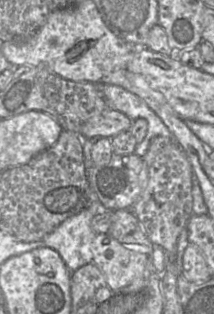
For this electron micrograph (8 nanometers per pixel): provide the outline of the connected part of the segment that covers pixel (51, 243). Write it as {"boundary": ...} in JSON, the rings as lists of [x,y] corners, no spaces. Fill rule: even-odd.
{"boundary":[[[98,198],[91,201],[90,205],[64,220],[41,240],[44,247],[59,253],[71,272],[92,263],[91,244],[96,233],[91,227],[91,220],[102,209],[104,208]]]}

